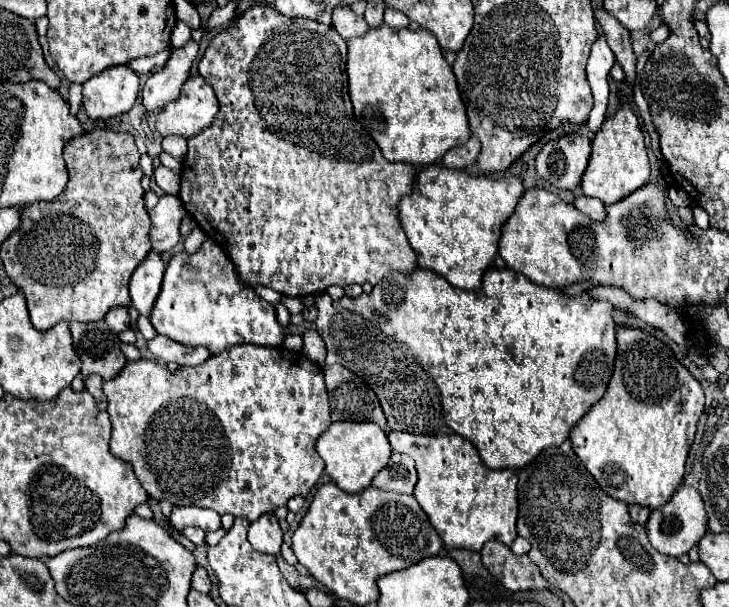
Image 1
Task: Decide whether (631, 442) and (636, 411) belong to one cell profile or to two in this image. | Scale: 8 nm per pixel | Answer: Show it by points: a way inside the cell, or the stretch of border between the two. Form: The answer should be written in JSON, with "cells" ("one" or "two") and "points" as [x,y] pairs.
{"cells":"one","points":[[627,424]]}

